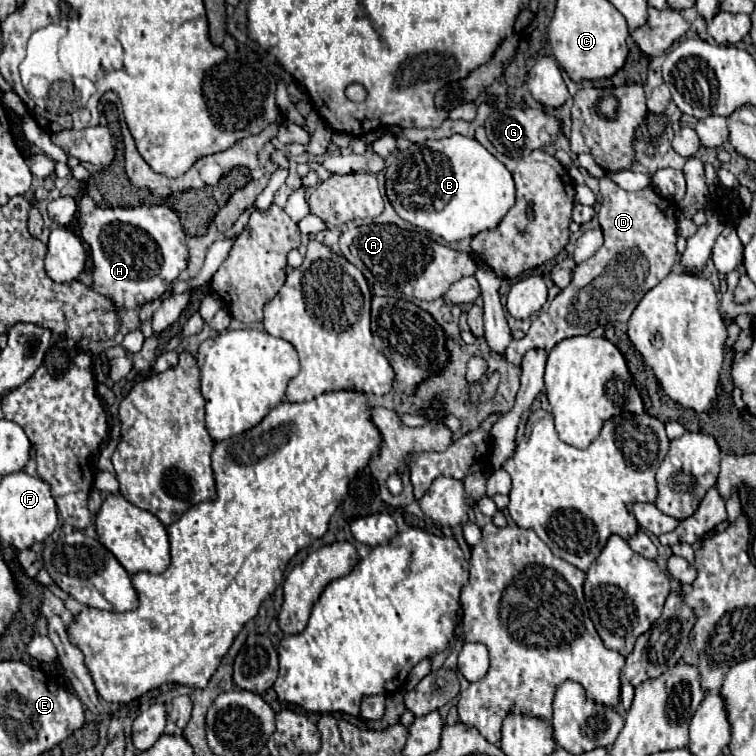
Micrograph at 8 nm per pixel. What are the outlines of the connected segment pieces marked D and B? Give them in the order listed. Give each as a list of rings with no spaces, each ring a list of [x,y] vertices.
[[[608,175],[600,177],[598,183],[602,193],[598,223],[604,233],[604,245],[588,261],[574,267],[572,283],[552,299],[546,313],[532,319],[532,327],[522,339],[512,339],[504,355],[490,351],[494,359],[520,367],[524,353],[530,349],[550,353],[550,349],[566,337],[588,335],[596,325],[628,321],[646,291],[658,285],[672,271],[678,255],[676,205],[668,205],[668,201],[656,193],[652,185],[630,193],[622,191]]]
[[[452,135],[452,137],[448,137],[448,139],[438,139],[438,141],[428,139],[428,141],[424,141],[422,145],[410,145],[406,151],[398,151],[394,163],[386,167],[386,195],[388,195],[388,199],[390,199],[392,207],[394,207],[394,211],[396,211],[404,221],[408,221],[408,223],[412,223],[412,225],[416,225],[416,227],[420,227],[420,229],[424,229],[424,231],[428,231],[428,233],[434,233],[434,235],[438,235],[438,237],[442,237],[444,241],[450,243],[450,241],[468,239],[468,237],[478,235],[480,231],[498,227],[498,223],[502,221],[502,217],[506,215],[506,211],[514,205],[514,181],[512,181],[510,171],[508,171],[492,153],[488,153],[474,137]]]

